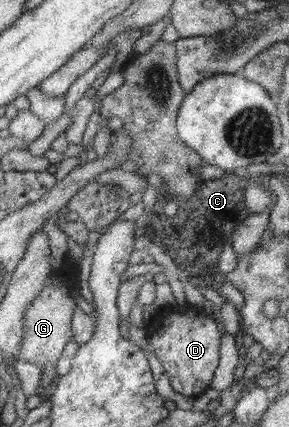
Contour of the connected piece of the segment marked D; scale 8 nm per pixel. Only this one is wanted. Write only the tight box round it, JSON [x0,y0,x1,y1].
[147,308,219,398]

